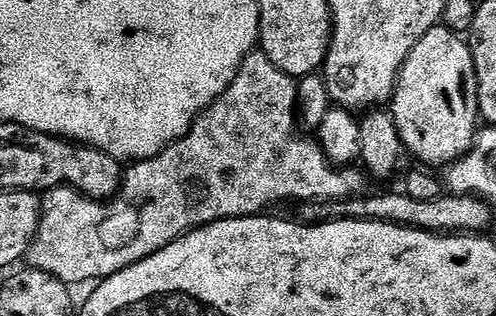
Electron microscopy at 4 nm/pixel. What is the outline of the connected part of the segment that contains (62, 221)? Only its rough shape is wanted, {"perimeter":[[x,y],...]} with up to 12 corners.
{"perimeter":[[262,52],[116,197],[46,191],[34,269],[95,284],[222,218],[366,195]]}

